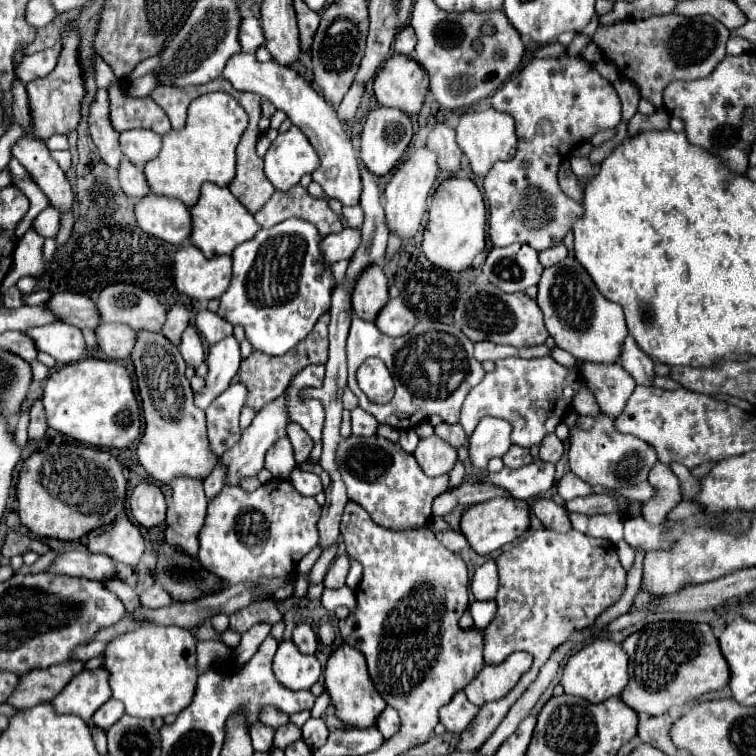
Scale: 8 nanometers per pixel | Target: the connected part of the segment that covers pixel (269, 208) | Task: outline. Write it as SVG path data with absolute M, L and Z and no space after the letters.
M293 186L291 190L275 190L271 200L255 214L261 228L271 228L287 218L301 218L317 226L321 236L335 234L343 230L341 218L329 208L325 198L313 198L303 186Z

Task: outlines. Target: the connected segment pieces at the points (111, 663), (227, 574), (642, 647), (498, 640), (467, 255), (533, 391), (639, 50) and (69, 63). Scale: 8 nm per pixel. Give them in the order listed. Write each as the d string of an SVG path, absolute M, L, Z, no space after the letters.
M145 624L135 632L117 636L105 648L103 666L111 672L109 684L113 698L125 704L129 716L135 718L165 718L185 710L197 690L197 650L189 630L177 626Z
M273 478L255 492L223 488L209 504L205 528L199 536L199 560L205 572L217 576L223 586L247 582L259 588L263 578L285 578L295 572L299 560L317 546L317 520L321 506L315 498L301 496L289 480Z
M651 622L641 630L629 634L623 642L623 648L629 656L629 684L621 692L621 700L629 704L635 712L645 712L649 716L661 716L673 706L685 706L699 700L711 690L721 690L729 682L729 666L717 648L717 638L711 632L709 624L691 624L691 622Z
M545 530L531 532L517 546L513 546L511 550L503 552L497 558L497 568L499 568L499 590L497 590L495 600L497 600L499 610L497 610L493 622L485 628L485 654L483 654L485 664L501 664L515 650L523 650L523 652L533 654L533 666L521 676L517 686L505 698L501 698L497 702L489 702L479 710L477 720L473 720L473 724L459 736L459 744L457 744L459 752L477 752L489 740L489 736L495 732L499 722L507 716L509 708L517 702L517 698L525 692L525 688L529 688L529 684L537 678L537 672L547 662L551 652L557 646L561 646L573 632L583 630L585 626L591 626L593 620L603 610L613 606L625 592L625 574L627 572L623 570L623 566L619 562L615 544L609 540L585 536L575 530L571 530L565 536L555 536L555 532L545 532Z
M445 178L433 194L429 208L429 222L423 234L425 256L445 270L465 270L471 266L473 258L485 248L485 202L473 180Z
M551 356L543 358L503 358L495 362L495 370L487 372L483 380L467 394L459 424L471 436L477 422L485 416L503 418L511 424L511 442L517 446L541 446L543 438L555 432L563 414L571 408L575 394L587 386L579 368L557 364Z
M663 14L647 20L621 20L615 24L599 26L593 42L601 48L603 56L613 62L623 62L619 72L637 84L641 98L649 100L655 108L663 106L663 90L673 80L697 80L713 72L725 56L729 30L711 16L681 16Z
M63 28L61 40L63 40L63 50L61 50L55 70L45 78L33 80L27 84L27 92L29 92L29 100L33 108L33 132L37 132L37 136L41 136L43 140L51 138L53 134L67 134L77 128L79 106L81 106L81 98L85 96L81 70L79 70L77 54L75 54L77 42L79 42L77 32L73 28Z

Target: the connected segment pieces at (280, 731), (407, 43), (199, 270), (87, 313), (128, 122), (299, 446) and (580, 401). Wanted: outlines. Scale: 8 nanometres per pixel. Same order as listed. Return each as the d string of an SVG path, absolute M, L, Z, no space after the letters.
M285 724L281 728L277 728L275 732L275 738L273 738L273 746L279 748L279 750L285 750L289 744L297 742L301 738L301 730L293 724Z
M411 26L403 28L403 30L397 34L397 40L395 40L393 48L395 48L395 52L399 52L399 54L409 54L409 56L413 54L413 48L415 48L415 32L413 32Z
M183 244L175 254L175 286L193 300L219 298L231 276L231 256L205 258L193 244Z
M61 292L55 294L47 306L55 310L59 316L65 316L63 322L71 322L77 328L97 328L101 324L101 314L97 310L97 304L83 296L83 294L71 294L71 292Z
M113 82L107 92L109 92L109 120L117 132L131 128L149 128L157 134L165 134L171 128L165 112L157 104L153 104L153 100L149 98L133 100L131 96L125 96L123 88L117 82Z
M289 422L289 424L287 424L287 436L289 436L291 444L293 444L297 464L305 462L307 456L311 454L311 450L313 450L313 440L311 440L311 436L309 436L297 422Z
M581 392L581 396L577 396L577 404L575 404L573 408L575 408L581 416L599 416L599 412L601 412L601 408L597 406L593 394L589 394L589 392Z

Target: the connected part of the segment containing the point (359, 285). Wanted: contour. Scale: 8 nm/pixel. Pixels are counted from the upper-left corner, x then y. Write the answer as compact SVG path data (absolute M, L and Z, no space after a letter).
M369 264L355 282L351 304L359 318L373 322L387 302L387 276L379 264Z

